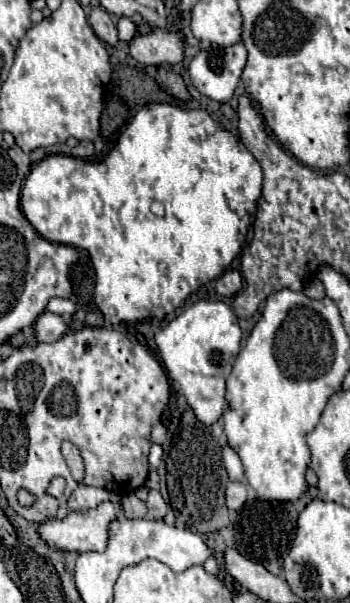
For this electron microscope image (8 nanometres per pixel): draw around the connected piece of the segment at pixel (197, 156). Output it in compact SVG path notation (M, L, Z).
M148 104L138 110L138 114L132 118L128 128L120 134L114 150L106 156L100 164L88 164L86 160L54 154L38 162L32 172L28 174L24 186L22 186L22 198L20 206L28 222L36 228L36 232L58 244L70 244L76 248L86 248L92 256L92 264L96 270L96 290L94 290L94 304L104 314L104 318L111 324L122 322L140 322L144 318L164 318L172 314L180 304L202 284L210 282L212 278L220 276L236 258L236 254L246 244L246 234L256 218L258 200L262 192L262 170L256 158L248 154L246 146L240 142L238 136L230 134L226 128L222 128L206 110L182 110L172 104Z

